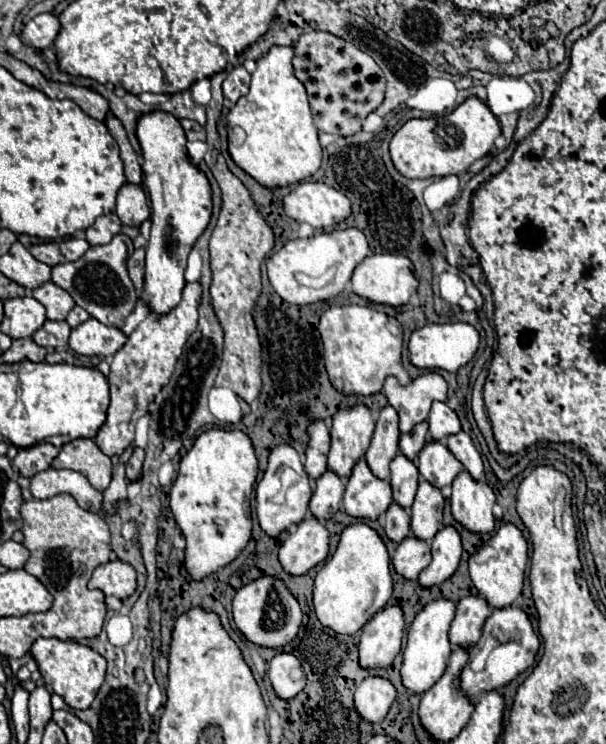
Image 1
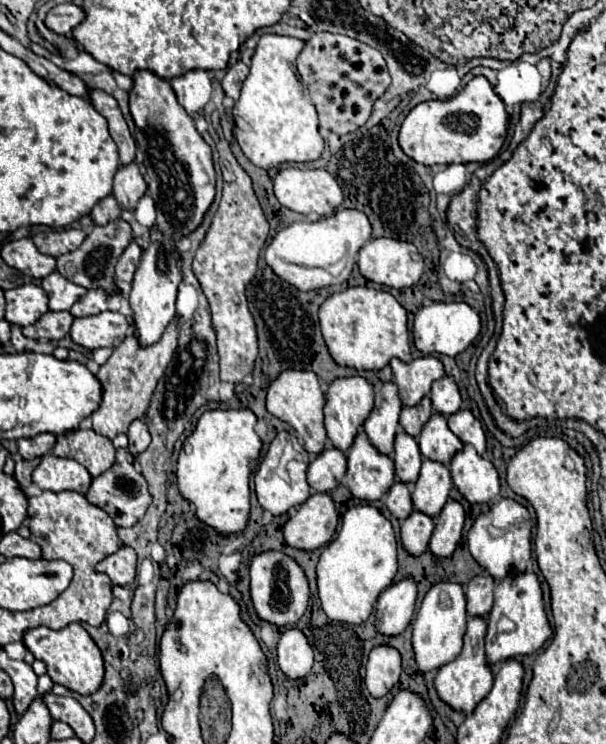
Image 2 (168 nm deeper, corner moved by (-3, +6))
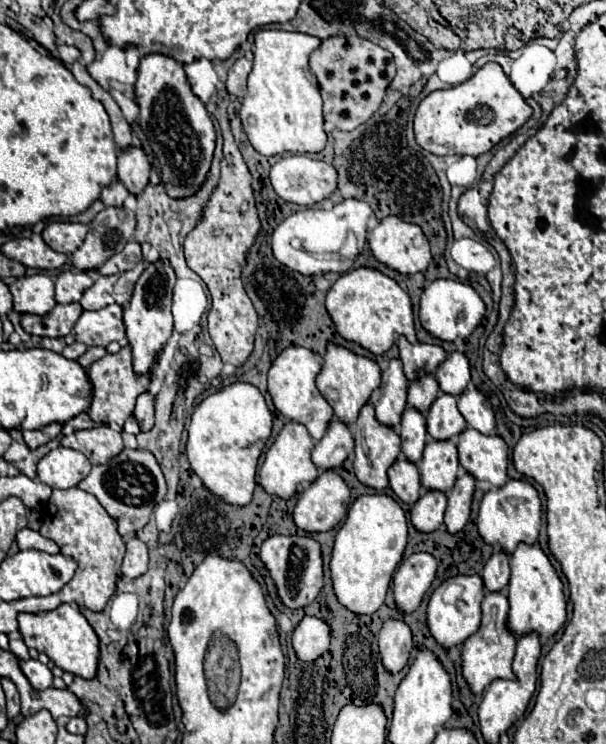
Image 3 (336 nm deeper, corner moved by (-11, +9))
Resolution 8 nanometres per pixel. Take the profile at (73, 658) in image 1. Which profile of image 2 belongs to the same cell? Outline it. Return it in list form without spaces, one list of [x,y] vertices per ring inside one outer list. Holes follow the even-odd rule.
[[[69,624],[61,630],[51,630],[47,626],[33,628],[23,638],[27,650],[47,666],[47,674],[55,684],[65,686],[67,690],[73,690],[81,696],[95,694],[105,678],[105,662],[101,656],[101,650],[93,642],[93,638],[85,632],[81,624]]]

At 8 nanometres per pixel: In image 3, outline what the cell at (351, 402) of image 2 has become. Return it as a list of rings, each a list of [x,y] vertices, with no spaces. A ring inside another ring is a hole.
[[[327,343],[325,355],[323,355],[323,365],[317,375],[317,389],[321,395],[327,399],[327,403],[333,407],[335,417],[343,419],[345,423],[353,423],[359,415],[359,409],[369,401],[371,391],[379,387],[381,379],[381,369],[379,365],[363,355],[355,355],[347,347],[341,347],[337,343]]]

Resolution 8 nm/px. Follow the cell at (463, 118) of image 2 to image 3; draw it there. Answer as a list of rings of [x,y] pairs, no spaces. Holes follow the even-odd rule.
[[[485,63],[467,81],[429,93],[415,113],[415,139],[417,143],[435,155],[471,155],[491,151],[501,139],[515,133],[529,117],[533,109],[513,87],[501,65]]]

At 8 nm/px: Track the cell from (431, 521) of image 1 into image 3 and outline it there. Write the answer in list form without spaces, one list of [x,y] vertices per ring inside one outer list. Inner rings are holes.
[[[431,439],[425,445],[423,459],[417,463],[421,473],[421,483],[425,489],[437,489],[437,491],[449,491],[455,485],[457,479],[457,447],[451,439],[435,441]]]

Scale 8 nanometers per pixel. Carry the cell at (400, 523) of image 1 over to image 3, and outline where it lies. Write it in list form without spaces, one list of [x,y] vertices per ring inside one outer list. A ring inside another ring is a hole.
[[[399,457],[389,469],[389,487],[395,491],[395,495],[405,503],[415,503],[421,493],[421,479],[419,469],[415,463],[411,463],[405,457]]]

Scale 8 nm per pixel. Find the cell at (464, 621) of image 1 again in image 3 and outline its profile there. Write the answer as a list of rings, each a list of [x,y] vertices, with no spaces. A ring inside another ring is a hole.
[[[495,549],[483,569],[483,581],[487,591],[503,591],[509,583],[509,553]]]

